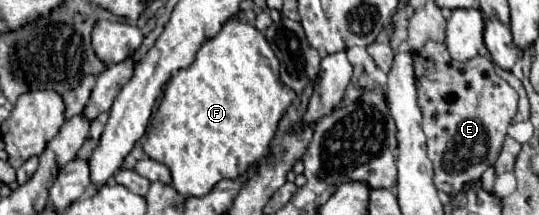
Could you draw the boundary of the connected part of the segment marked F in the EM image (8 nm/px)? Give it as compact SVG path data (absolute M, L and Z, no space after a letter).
M233 18L233 20L227 20L227 22L223 24L223 28L219 30L217 36L213 36L213 38L209 38L209 40L205 40L205 42L201 44L201 48L197 50L195 60L193 60L191 66L181 68L181 70L167 82L167 88L165 88L165 92L163 92L163 100L161 100L161 104L159 104L159 108L157 108L153 120L151 120L151 126L149 126L149 130L147 130L147 140L143 140L143 150L145 150L145 154L147 154L149 158L165 164L165 166L171 170L173 186L175 186L175 190L177 190L179 194L183 194L183 196L205 196L219 180L239 176L241 172L249 170L255 162L261 160L261 156L265 156L265 154L269 152L267 148L269 148L269 144L271 144L271 140L273 140L273 136L275 136L275 132L277 132L279 120L283 118L285 110L291 106L293 100L295 100L295 92L281 82L281 78L279 78L279 60L277 60L275 52L271 50L269 42L265 40L265 36L263 36L255 26L251 26L249 22L239 22L239 20Z

